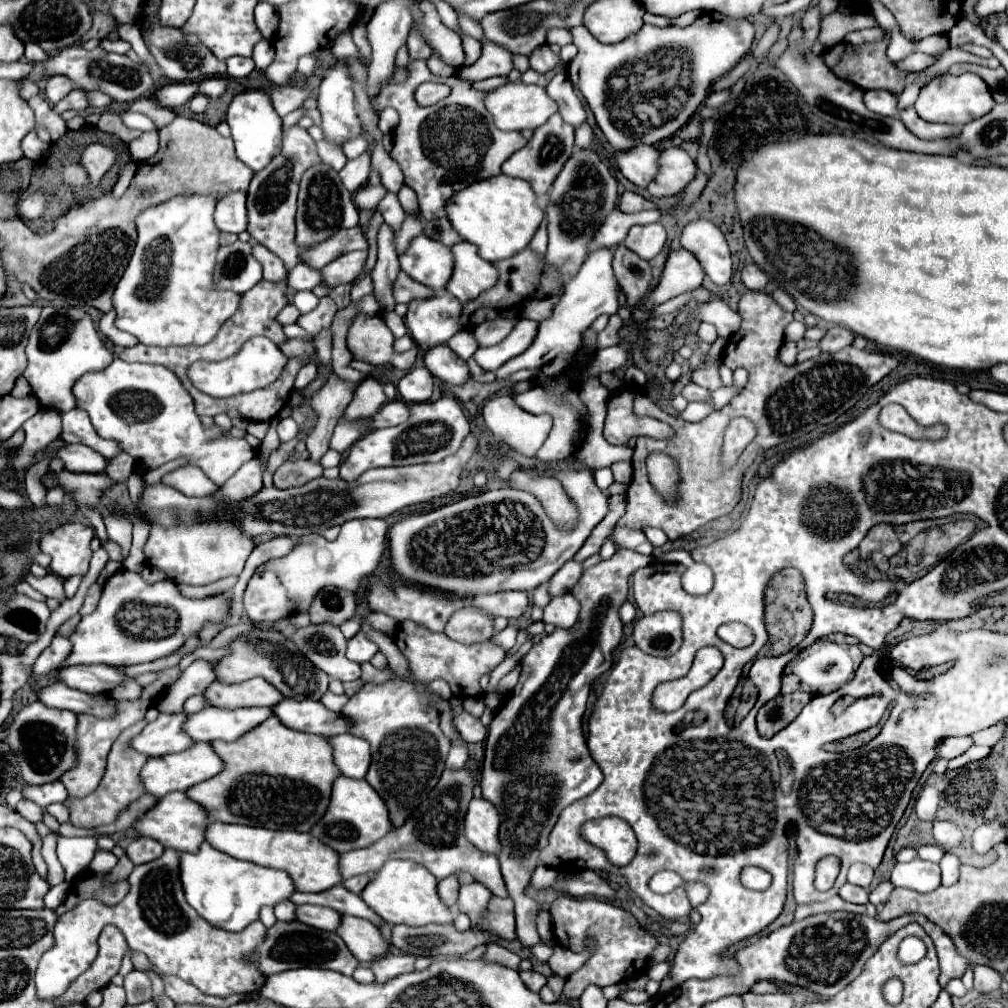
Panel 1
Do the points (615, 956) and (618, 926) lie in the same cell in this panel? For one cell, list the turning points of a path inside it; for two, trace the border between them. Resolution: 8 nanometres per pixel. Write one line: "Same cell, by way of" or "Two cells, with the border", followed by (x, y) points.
Same cell, by way of (614, 940)

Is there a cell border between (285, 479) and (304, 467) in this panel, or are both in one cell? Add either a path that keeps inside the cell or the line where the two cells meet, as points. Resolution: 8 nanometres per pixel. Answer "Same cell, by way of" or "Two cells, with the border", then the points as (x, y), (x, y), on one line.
Same cell, by way of (294, 474)

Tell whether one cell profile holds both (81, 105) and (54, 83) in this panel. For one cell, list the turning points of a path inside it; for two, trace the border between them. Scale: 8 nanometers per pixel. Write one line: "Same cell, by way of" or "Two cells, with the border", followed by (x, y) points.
Two cells, with the border (53, 107), (57, 103), (59, 103), (59, 101), (62, 101), (65, 97), (68, 97), (69, 93), (71, 93), (71, 91), (74, 91), (75, 87)

